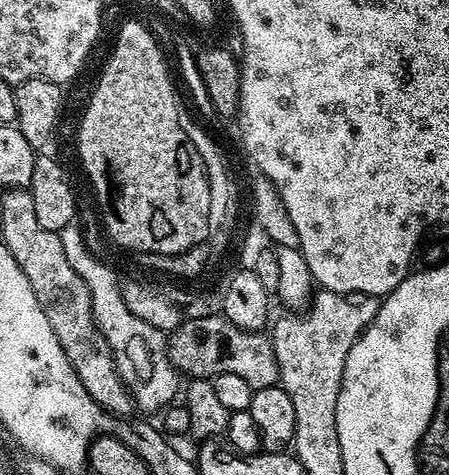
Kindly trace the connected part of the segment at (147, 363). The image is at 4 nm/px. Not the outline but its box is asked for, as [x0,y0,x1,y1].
[63,225,181,411]

